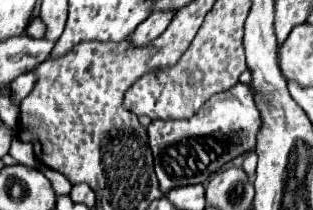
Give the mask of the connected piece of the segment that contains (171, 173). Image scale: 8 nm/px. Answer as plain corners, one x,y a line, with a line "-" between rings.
235,84
229,92
213,96
201,112
187,120
153,120
147,130
161,192
167,194
177,186
203,184
229,160
255,150
259,126
261,116
247,84

